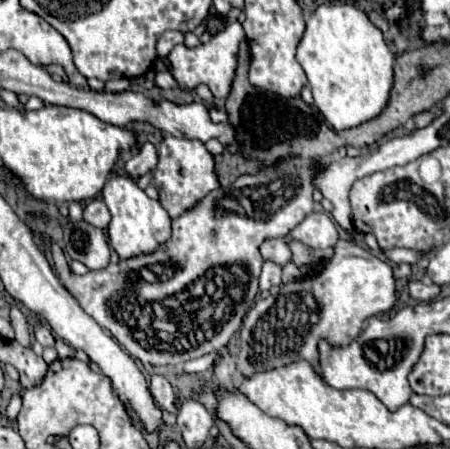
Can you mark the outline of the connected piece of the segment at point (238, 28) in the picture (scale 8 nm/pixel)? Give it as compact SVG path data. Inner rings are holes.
M233 22L225 30L215 34L207 44L201 44L197 48L187 48L179 44L177 48L173 48L173 52L169 54L169 62L171 62L171 74L179 82L179 88L195 88L199 84L207 84L215 98L227 98L231 82L235 78L237 52L241 40L245 40L243 26L239 22Z

